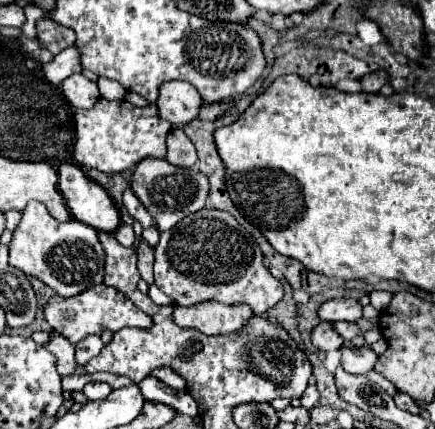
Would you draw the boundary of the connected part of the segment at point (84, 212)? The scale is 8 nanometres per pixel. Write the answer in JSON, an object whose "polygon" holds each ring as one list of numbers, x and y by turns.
{"polygon":[[61,163,59,177,61,177,61,193,65,201,69,201,69,211,77,221,105,233,113,233,121,225,119,211,113,199,107,195,103,187,97,189,69,189,69,165,74,163]]}

